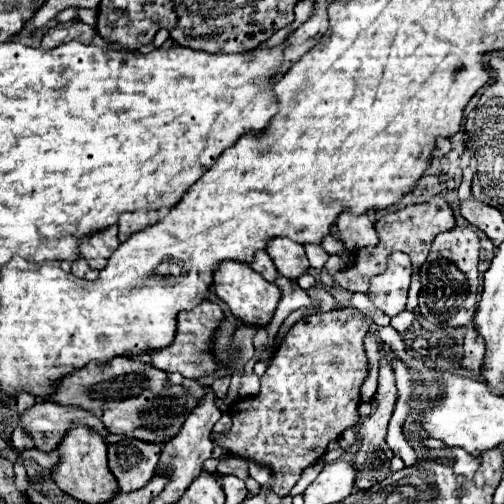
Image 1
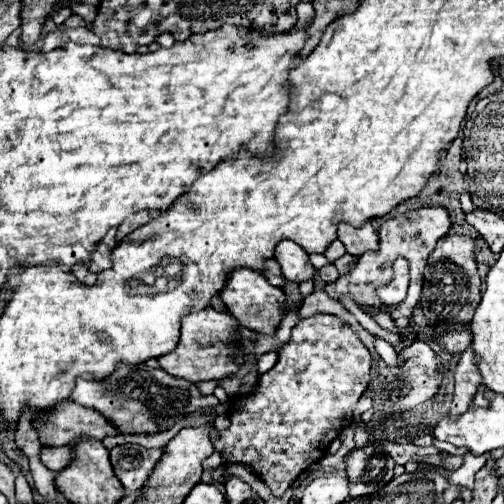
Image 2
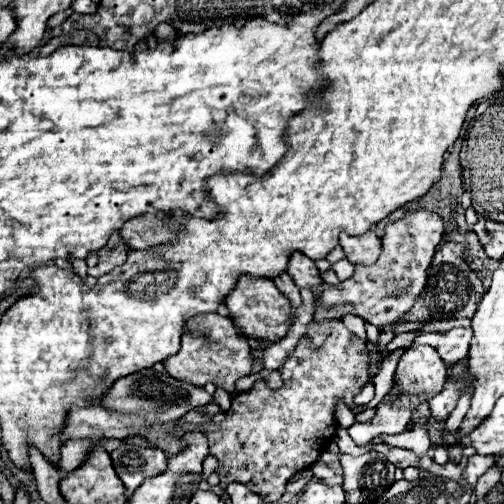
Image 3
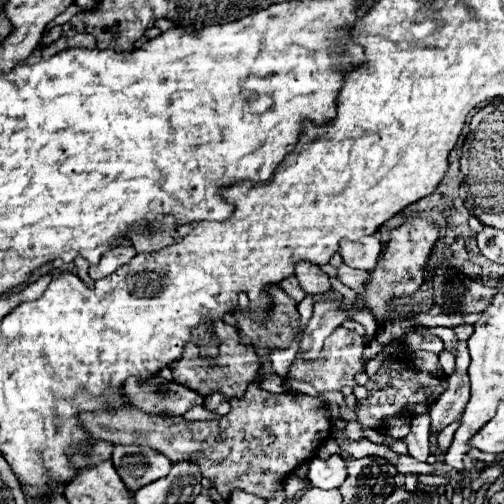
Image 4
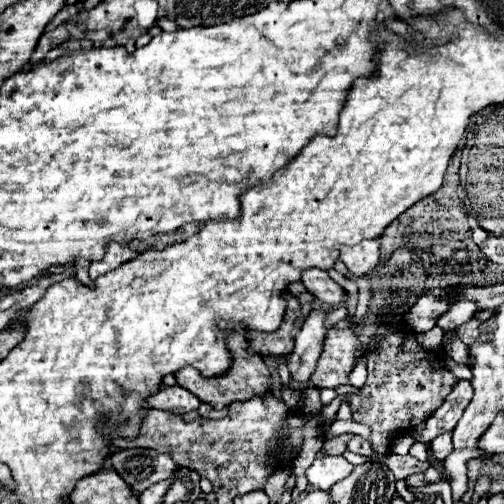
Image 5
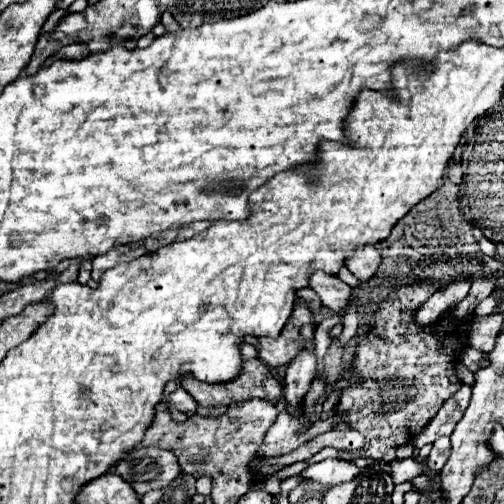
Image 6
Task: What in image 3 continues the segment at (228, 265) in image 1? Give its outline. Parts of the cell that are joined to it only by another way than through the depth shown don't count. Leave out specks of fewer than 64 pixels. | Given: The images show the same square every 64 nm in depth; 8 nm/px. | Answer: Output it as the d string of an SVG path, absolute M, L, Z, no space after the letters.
M246 274L240 276L234 290L226 296L226 308L242 336L272 340L272 342L278 342L280 338L286 336L290 300L274 286L274 282L270 278L252 278Z

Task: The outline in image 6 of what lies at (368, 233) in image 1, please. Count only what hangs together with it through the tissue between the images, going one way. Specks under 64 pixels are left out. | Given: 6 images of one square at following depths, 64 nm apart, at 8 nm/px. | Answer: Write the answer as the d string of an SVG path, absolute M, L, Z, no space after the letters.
M366 244L360 246L352 252L352 256L346 260L346 268L360 280L360 282L368 282L376 268L380 264L380 250L374 244Z

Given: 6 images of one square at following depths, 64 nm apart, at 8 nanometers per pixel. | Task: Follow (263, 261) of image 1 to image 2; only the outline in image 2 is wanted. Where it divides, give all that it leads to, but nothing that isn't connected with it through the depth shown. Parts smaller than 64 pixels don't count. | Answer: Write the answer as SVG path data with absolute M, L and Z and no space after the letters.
M266 258L266 260L264 260L262 274L264 274L266 280L268 280L270 284L274 284L274 286L282 286L282 284L284 284L284 276L282 276L282 272L280 272L280 268L278 268L278 264L276 264L274 258Z

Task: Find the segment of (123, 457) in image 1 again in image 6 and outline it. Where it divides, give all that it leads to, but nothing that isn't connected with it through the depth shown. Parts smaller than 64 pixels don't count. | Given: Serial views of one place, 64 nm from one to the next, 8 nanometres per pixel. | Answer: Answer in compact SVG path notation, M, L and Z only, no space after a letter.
M138 446L130 454L126 454L112 470L122 476L136 490L138 496L148 490L168 486L180 474L176 456L156 446Z

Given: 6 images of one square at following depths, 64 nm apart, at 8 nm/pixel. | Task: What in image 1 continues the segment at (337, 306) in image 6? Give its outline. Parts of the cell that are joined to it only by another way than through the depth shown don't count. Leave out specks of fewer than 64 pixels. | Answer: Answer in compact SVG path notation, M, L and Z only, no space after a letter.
M270 238L266 252L272 258L276 270L286 278L298 278L310 266L304 246L292 242L290 238Z

